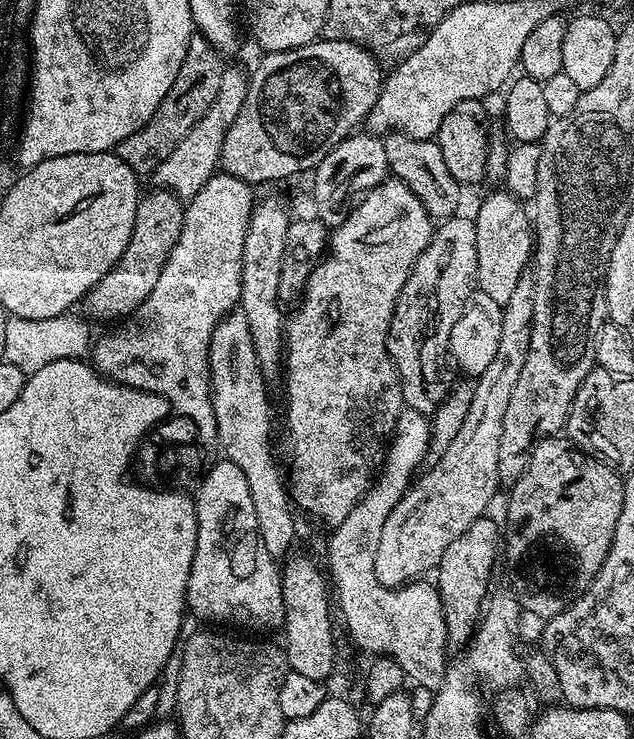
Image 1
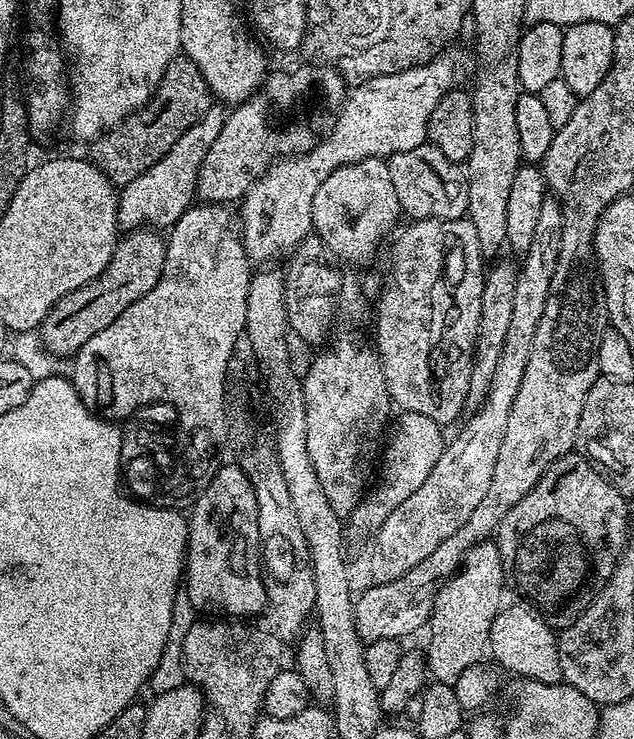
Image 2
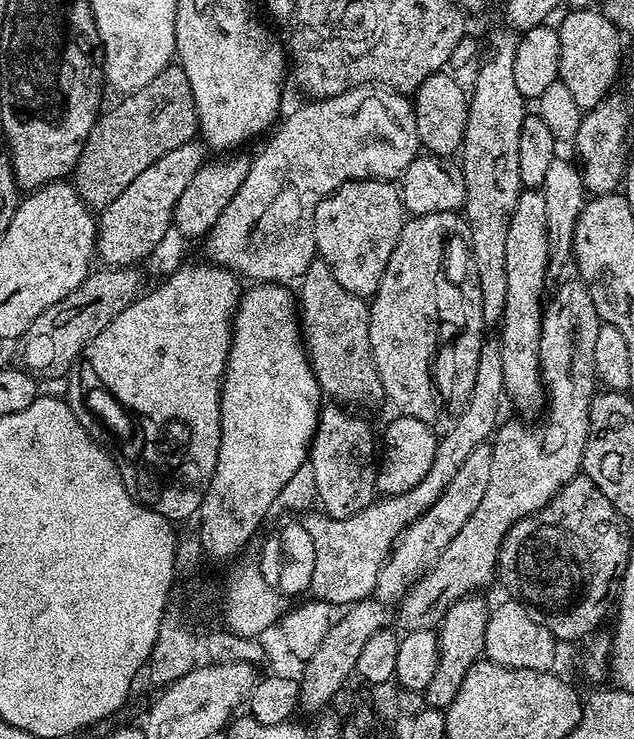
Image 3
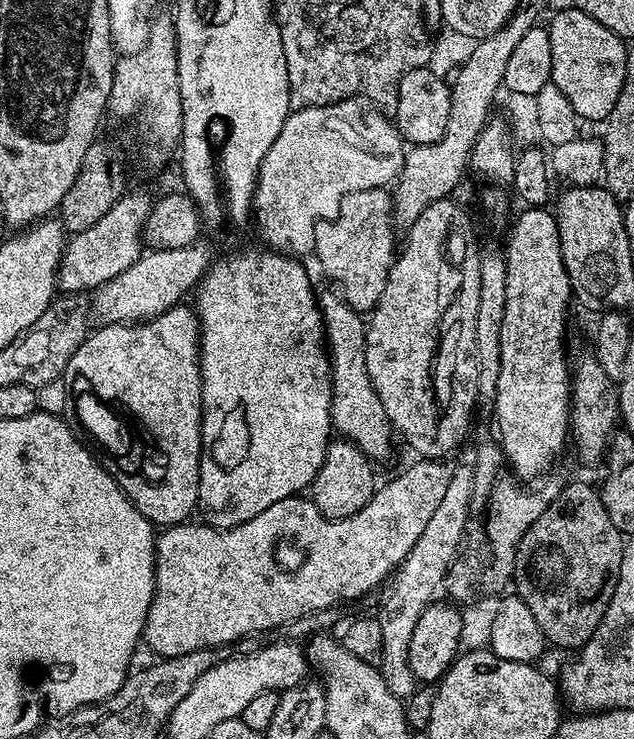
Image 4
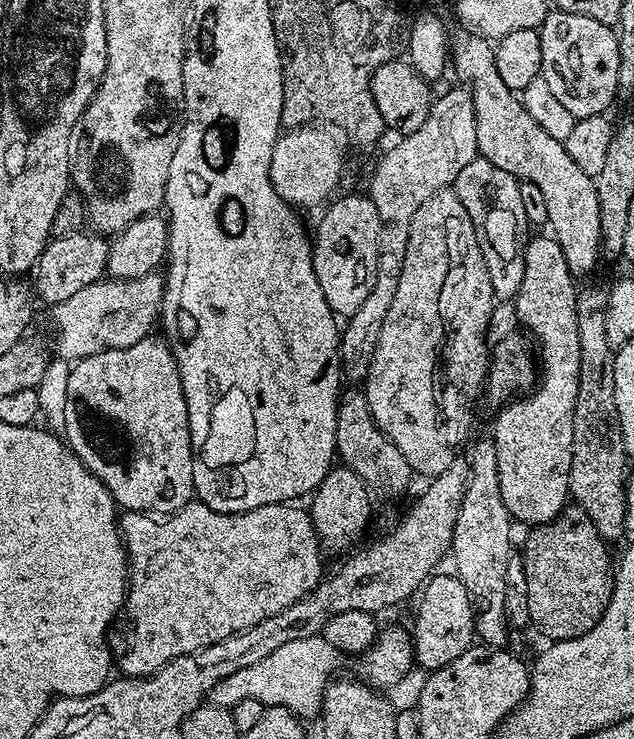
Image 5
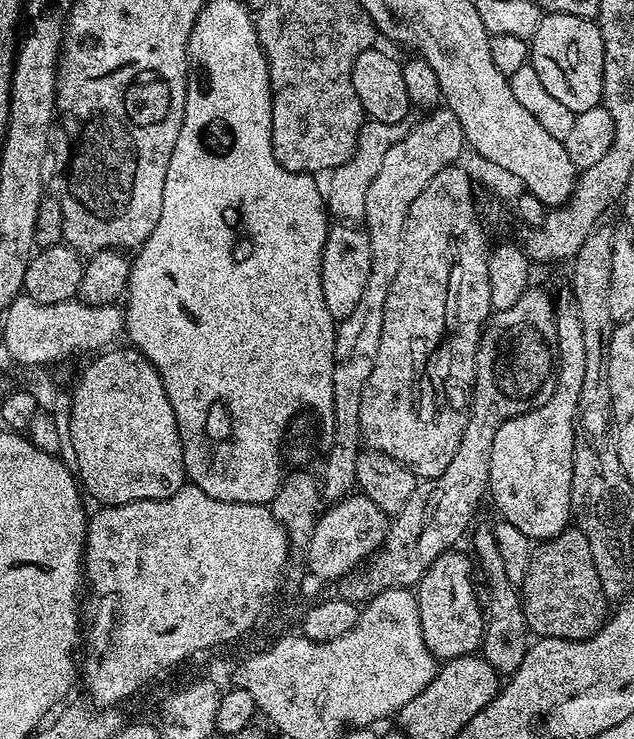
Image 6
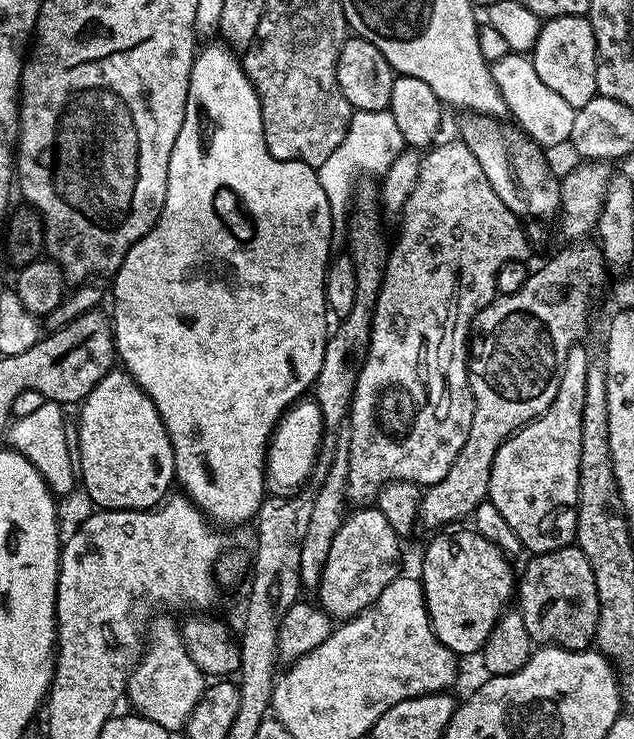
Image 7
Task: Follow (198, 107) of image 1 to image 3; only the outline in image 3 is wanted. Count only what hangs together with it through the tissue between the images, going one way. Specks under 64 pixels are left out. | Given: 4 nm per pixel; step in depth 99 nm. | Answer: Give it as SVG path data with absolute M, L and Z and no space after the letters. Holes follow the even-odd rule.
M173 62L149 84L127 93L109 112L108 109L101 111L96 117L76 163L76 193L93 210L110 206L146 166L154 166L162 154L170 154L170 150L178 150L178 146L193 143L199 127L190 78L186 78L186 70L182 70L179 63Z

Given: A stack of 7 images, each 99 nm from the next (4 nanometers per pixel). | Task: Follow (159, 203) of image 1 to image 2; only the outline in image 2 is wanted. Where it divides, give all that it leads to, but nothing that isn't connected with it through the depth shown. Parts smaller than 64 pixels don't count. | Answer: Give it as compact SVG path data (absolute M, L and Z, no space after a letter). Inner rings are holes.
M137 228L125 236L128 237L125 240L123 237L117 243L108 268L102 270L96 280L62 297L40 324L39 338L45 351L53 357L75 357L78 349L86 346L94 334L106 330L106 326L110 326L110 322L114 322L114 318L118 318L126 306L138 302L138 298L154 290L158 278L162 278L164 259L168 253L165 237L150 228Z

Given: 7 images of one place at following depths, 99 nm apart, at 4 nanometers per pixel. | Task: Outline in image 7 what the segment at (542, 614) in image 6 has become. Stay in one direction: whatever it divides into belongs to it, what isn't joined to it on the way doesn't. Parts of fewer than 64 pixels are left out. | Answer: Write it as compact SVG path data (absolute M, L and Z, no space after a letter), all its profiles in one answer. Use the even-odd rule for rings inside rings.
M569 546L533 555L531 559L532 561L525 566L524 573L521 571L518 576L518 610L522 614L522 622L526 622L526 630L530 630L530 638L533 645L565 648L575 652L591 649L596 638L596 631L598 630L598 586L594 582L594 570L590 570L590 558L586 558L586 554L581 548Z

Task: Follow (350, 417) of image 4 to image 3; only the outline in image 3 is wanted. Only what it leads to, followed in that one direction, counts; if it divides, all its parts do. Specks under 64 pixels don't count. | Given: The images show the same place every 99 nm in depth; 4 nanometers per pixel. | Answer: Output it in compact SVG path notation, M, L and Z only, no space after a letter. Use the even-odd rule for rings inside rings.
M317 258L312 261L306 274L298 281L300 296L298 292L298 319L303 335L306 337L306 351L308 361L312 364L312 372L321 393L328 396L329 401L340 406L355 406L360 408L372 408L379 400L385 399L384 387L378 378L378 370L374 366L374 358L370 350L370 314L368 313L369 301L358 294L350 294L338 278L328 269L323 260Z

